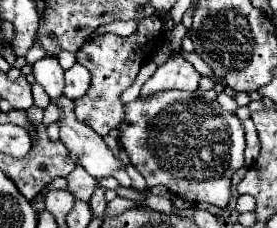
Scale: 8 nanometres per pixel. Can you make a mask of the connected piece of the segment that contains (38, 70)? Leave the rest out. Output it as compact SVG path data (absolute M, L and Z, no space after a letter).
M45 56L33 64L35 82L43 86L49 98L59 98L63 94L63 86L65 86L63 72L65 70L59 66L57 58L53 56Z

